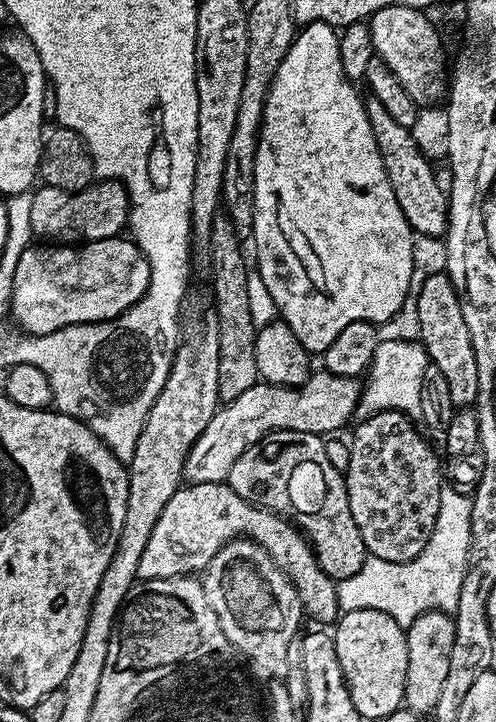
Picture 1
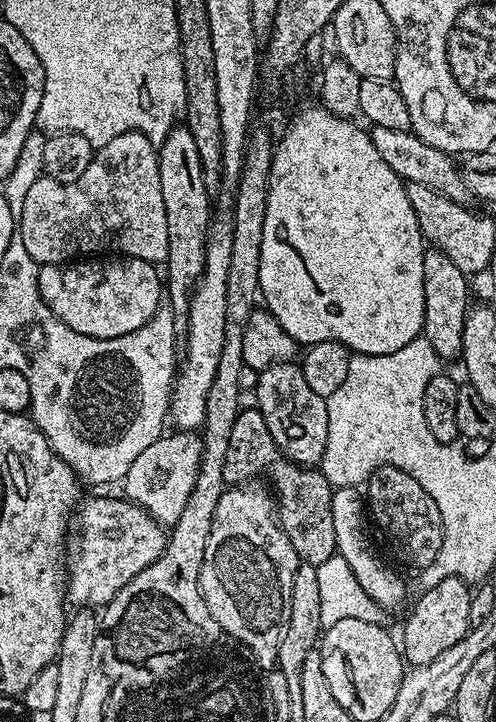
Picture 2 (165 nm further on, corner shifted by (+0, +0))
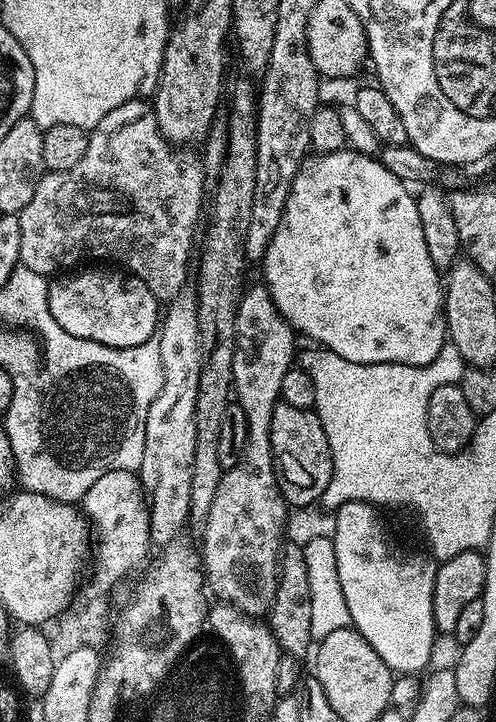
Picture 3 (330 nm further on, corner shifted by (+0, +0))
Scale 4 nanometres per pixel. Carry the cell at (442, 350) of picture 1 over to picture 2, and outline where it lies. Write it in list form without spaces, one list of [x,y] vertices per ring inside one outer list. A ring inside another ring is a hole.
[[[428,250],[425,251],[424,261],[422,262],[422,282],[424,283],[424,297],[426,298],[424,331],[422,335],[430,342],[430,346],[434,346],[434,350],[440,356],[441,361],[459,361],[461,359],[460,351],[462,350],[464,320],[468,317],[470,307],[470,301],[468,301],[469,277],[464,276],[462,270],[458,270],[458,266],[454,266],[454,262],[450,262],[450,258],[446,258],[446,254],[435,250]]]

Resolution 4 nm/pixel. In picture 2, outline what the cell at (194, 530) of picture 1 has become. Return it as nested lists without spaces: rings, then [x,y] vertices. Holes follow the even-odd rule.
[[[108,496],[85,499],[74,516],[74,528],[80,531],[76,553],[66,564],[66,600],[72,606],[107,606],[146,566],[162,554],[166,539],[165,529],[153,520],[145,508],[127,498],[111,500]]]

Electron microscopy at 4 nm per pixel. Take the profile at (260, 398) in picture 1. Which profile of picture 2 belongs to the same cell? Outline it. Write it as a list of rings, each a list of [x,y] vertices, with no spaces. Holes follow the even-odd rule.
[[[176,430],[173,436],[162,434],[134,462],[130,462],[130,470],[126,470],[122,487],[123,495],[140,508],[145,508],[161,526],[171,526],[178,522],[178,514],[190,498],[190,490],[194,490],[194,482],[198,478],[198,466],[204,453],[203,439],[192,430]]]

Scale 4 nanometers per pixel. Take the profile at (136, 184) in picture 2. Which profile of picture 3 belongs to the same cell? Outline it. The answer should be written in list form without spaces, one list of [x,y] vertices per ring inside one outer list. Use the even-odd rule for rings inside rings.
[[[137,98],[128,100],[118,110],[110,110],[102,122],[98,122],[96,128],[91,129],[86,155],[82,162],[71,170],[61,172],[45,171],[44,177],[38,182],[34,190],[34,198],[26,202],[24,209],[18,213],[20,217],[20,264],[23,267],[34,270],[37,274],[51,277],[53,274],[63,273],[65,270],[75,269],[85,262],[111,262],[121,269],[127,270],[132,275],[142,278],[146,286],[150,286],[150,292],[161,302],[171,302],[189,287],[188,284],[188,263],[192,260],[192,247],[196,244],[196,227],[200,224],[200,211],[206,208],[206,192],[204,196],[204,161],[199,155],[196,156],[192,150],[177,150],[169,144],[168,139],[158,130],[158,118],[156,109],[147,99]]]

